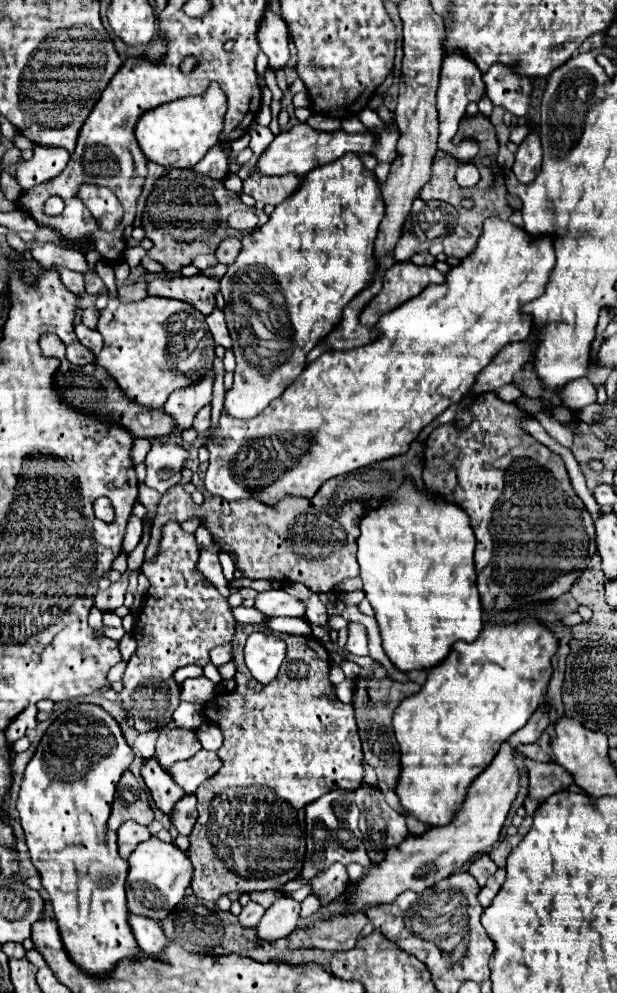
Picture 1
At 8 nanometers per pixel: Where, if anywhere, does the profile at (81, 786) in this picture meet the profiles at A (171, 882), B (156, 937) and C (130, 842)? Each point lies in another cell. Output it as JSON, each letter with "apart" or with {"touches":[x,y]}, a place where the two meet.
{"A":{"touches":[124,887]},"B":{"touches":[134,935]},"C":{"touches":[117,848]}}

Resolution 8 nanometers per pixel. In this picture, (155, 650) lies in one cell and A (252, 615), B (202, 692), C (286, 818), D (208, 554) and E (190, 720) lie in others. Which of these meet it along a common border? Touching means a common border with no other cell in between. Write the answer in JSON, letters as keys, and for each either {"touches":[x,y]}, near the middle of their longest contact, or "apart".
{"A":{"touches":[233,616]},"B":{"touches":[179,693]},"C":{"touches":[233,634]},"D":{"touches":[208,579]},"E":{"touches":[174,711]}}

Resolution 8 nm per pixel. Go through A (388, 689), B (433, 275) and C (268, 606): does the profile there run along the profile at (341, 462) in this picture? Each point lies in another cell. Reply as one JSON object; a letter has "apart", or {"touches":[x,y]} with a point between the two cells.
{"A":"apart","B":{"touches":[411,298]},"C":"apart"}

